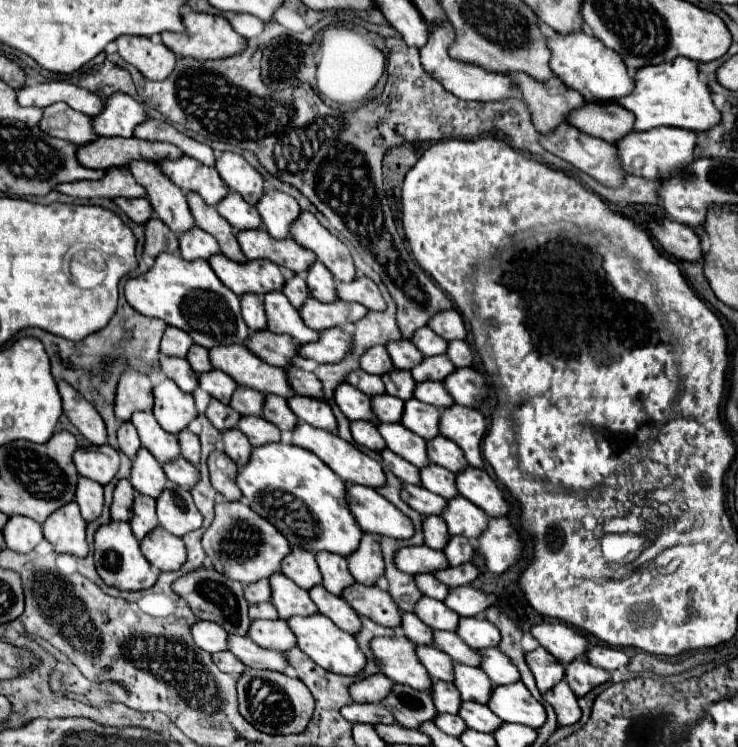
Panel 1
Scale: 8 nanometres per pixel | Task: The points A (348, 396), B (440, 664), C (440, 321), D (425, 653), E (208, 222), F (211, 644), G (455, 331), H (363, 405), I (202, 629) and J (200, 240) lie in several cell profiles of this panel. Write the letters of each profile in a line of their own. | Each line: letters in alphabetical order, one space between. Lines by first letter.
A H
B D
C G
E
F I
J

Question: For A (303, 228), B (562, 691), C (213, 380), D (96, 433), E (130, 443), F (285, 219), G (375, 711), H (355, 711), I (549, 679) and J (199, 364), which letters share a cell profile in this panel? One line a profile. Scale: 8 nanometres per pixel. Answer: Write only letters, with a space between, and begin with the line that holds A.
A
B
C
D
E
F
G H
I
J

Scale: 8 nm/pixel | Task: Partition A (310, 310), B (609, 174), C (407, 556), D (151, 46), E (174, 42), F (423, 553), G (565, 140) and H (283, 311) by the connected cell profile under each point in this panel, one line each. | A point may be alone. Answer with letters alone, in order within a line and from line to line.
A
B G
C F
D
E
H

